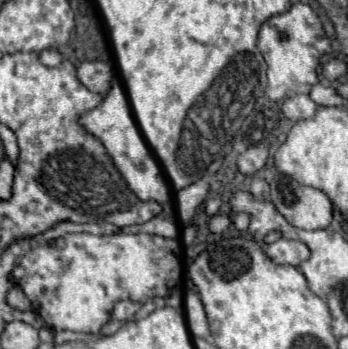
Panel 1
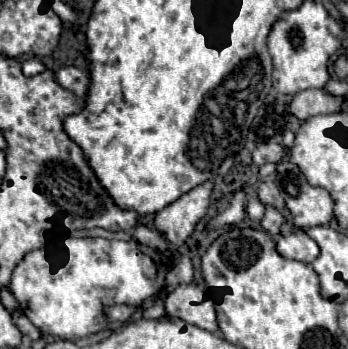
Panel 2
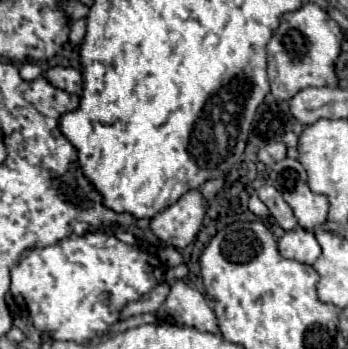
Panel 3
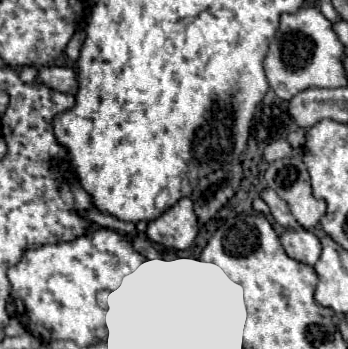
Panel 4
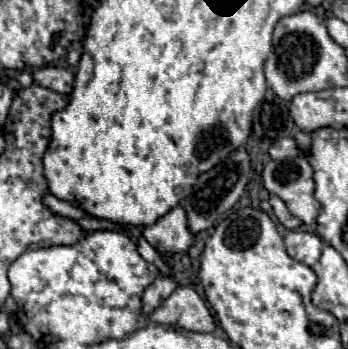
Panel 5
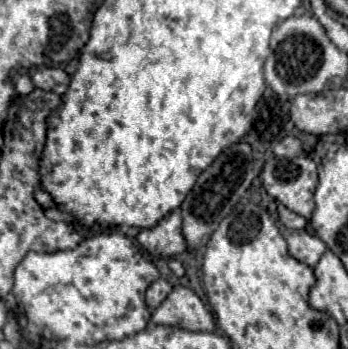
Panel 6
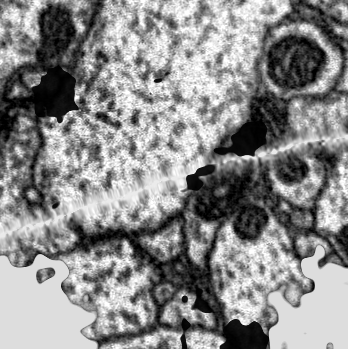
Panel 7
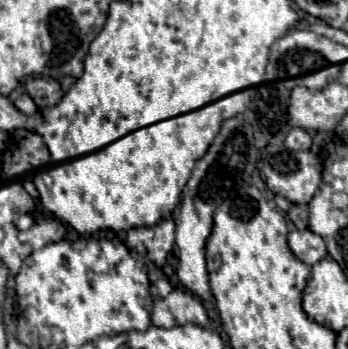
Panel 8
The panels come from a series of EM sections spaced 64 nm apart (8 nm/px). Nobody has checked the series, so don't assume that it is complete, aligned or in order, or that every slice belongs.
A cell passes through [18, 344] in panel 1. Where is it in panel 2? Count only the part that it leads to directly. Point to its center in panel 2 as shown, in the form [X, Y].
[1, 334]

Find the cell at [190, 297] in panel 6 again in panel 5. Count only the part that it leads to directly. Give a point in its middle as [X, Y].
[186, 309]

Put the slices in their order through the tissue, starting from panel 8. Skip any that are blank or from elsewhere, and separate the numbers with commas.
8, 7, 6, 5, 4, 3, 2, 1

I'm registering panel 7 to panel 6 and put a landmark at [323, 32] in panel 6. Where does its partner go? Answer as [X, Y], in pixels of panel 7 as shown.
[319, 33]

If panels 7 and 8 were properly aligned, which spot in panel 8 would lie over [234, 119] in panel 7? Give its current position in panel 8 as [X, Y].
[236, 109]

